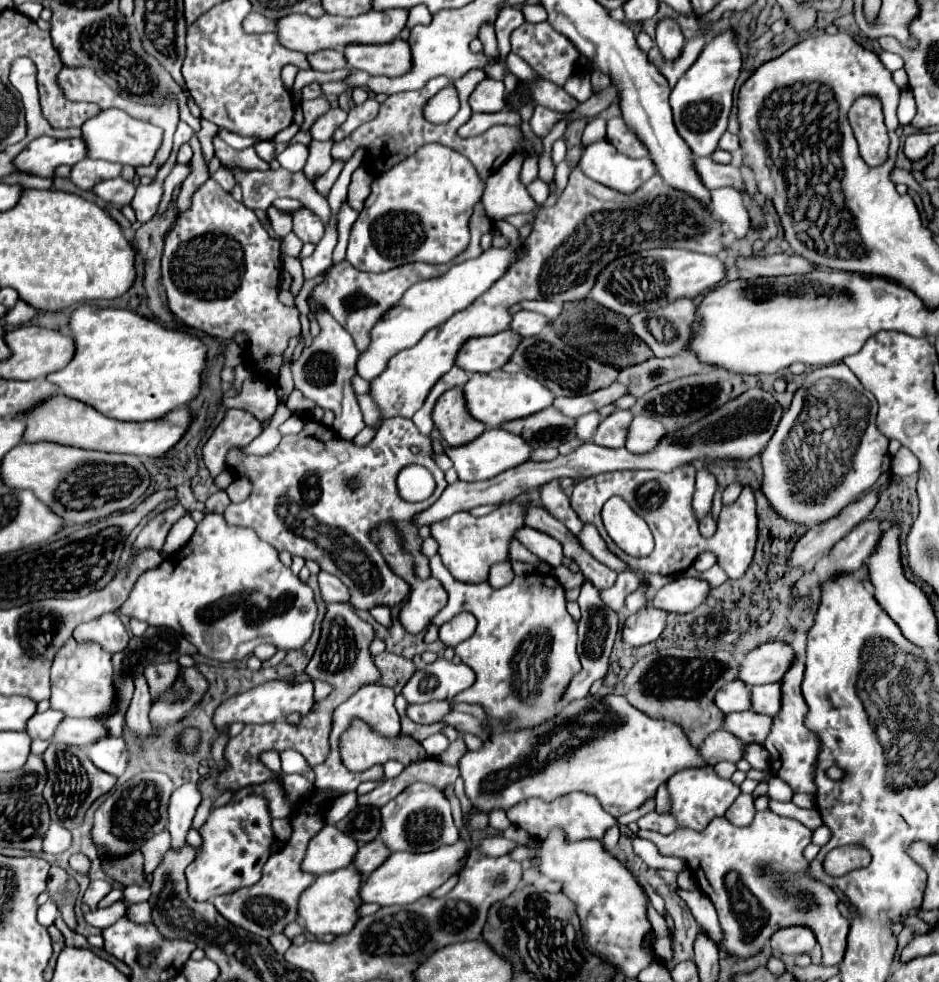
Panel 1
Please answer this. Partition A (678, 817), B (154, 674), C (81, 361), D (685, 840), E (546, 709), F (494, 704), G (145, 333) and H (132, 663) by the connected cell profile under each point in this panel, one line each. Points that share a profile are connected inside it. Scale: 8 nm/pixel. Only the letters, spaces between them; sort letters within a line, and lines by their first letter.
A
B
C G
D
E F
H

